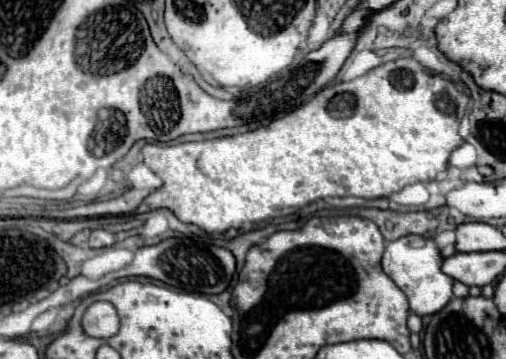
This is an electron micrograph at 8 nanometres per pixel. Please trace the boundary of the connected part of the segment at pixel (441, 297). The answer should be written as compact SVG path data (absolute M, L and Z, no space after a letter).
M400 237L398 241L390 241L382 257L384 273L404 291L404 295L408 297L410 311L418 317L438 313L438 309L442 309L452 299L454 281L442 273L440 265L442 257L438 247L432 239L424 237Z

